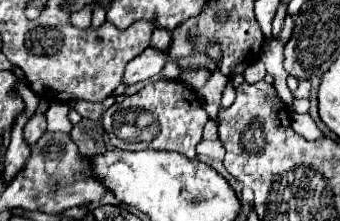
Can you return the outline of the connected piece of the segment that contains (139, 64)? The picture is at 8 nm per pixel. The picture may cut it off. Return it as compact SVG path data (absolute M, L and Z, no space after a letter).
M146 48L140 56L136 56L134 60L130 60L130 64L126 66L124 72L124 84L136 84L140 80L150 80L152 76L158 76L164 62L168 60L168 54L162 50L154 50L154 48Z

